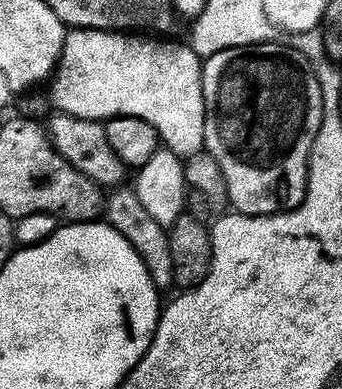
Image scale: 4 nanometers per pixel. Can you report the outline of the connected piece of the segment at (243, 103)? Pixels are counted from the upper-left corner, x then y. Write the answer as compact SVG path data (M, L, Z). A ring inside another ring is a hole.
M277 43L248 44L238 48L219 50L219 54L204 57L201 66L202 94L205 103L204 151L210 152L215 158L215 162L219 162L219 170L223 170L223 178L227 178L229 203L236 211L242 212L244 216L273 216L276 212L292 210L301 205L301 199L305 197L305 184L309 180L311 146L315 142L315 134L319 134L319 126L321 125L323 98L314 65L306 60L303 53L297 51L295 47L288 43L286 45Z

